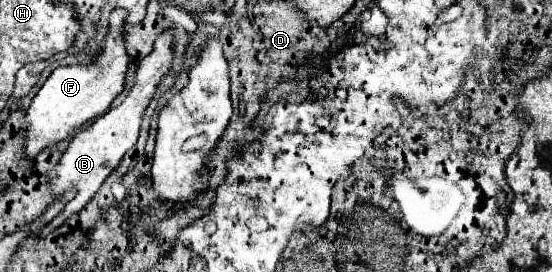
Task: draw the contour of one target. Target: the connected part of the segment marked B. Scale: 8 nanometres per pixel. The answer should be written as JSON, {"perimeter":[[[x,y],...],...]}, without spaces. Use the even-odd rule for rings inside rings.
{"perimeter":[[[165,30],[155,40],[153,52],[139,62],[137,82],[135,82],[131,94],[125,98],[125,102],[121,106],[117,106],[117,108],[111,108],[107,114],[97,118],[93,126],[89,126],[85,132],[79,132],[75,136],[75,140],[71,142],[71,146],[63,154],[59,166],[55,168],[55,174],[51,174],[51,188],[55,190],[57,198],[59,198],[59,194],[63,194],[63,190],[69,190],[69,188],[75,188],[77,196],[71,202],[67,202],[65,212],[59,214],[59,218],[55,218],[55,222],[51,222],[51,226],[41,230],[41,236],[51,234],[67,218],[77,214],[99,192],[99,188],[105,182],[105,178],[119,166],[123,154],[137,144],[143,114],[145,114],[145,110],[147,110],[147,106],[149,106],[149,102],[151,102],[161,78],[171,70],[171,60],[173,60],[173,32]]]}

